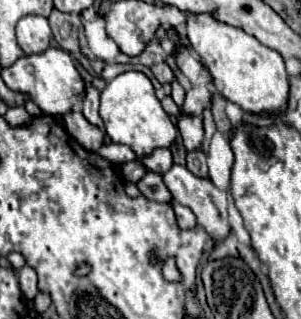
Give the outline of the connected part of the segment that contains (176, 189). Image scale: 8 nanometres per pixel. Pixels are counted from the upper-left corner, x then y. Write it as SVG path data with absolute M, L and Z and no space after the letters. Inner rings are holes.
M173 165L173 167L163 175L163 179L165 179L165 185L167 185L167 189L171 191L173 199L175 199L177 203L189 207L189 209L195 213L195 217L197 217L197 225L201 225L215 241L221 241L223 237L229 235L231 227L229 227L229 213L227 213L227 205L229 205L229 203L227 203L227 193L221 191L221 189L217 189L217 187L211 183L209 177L203 179L203 177L193 175L193 173L191 173L187 167L183 167L183 165Z

